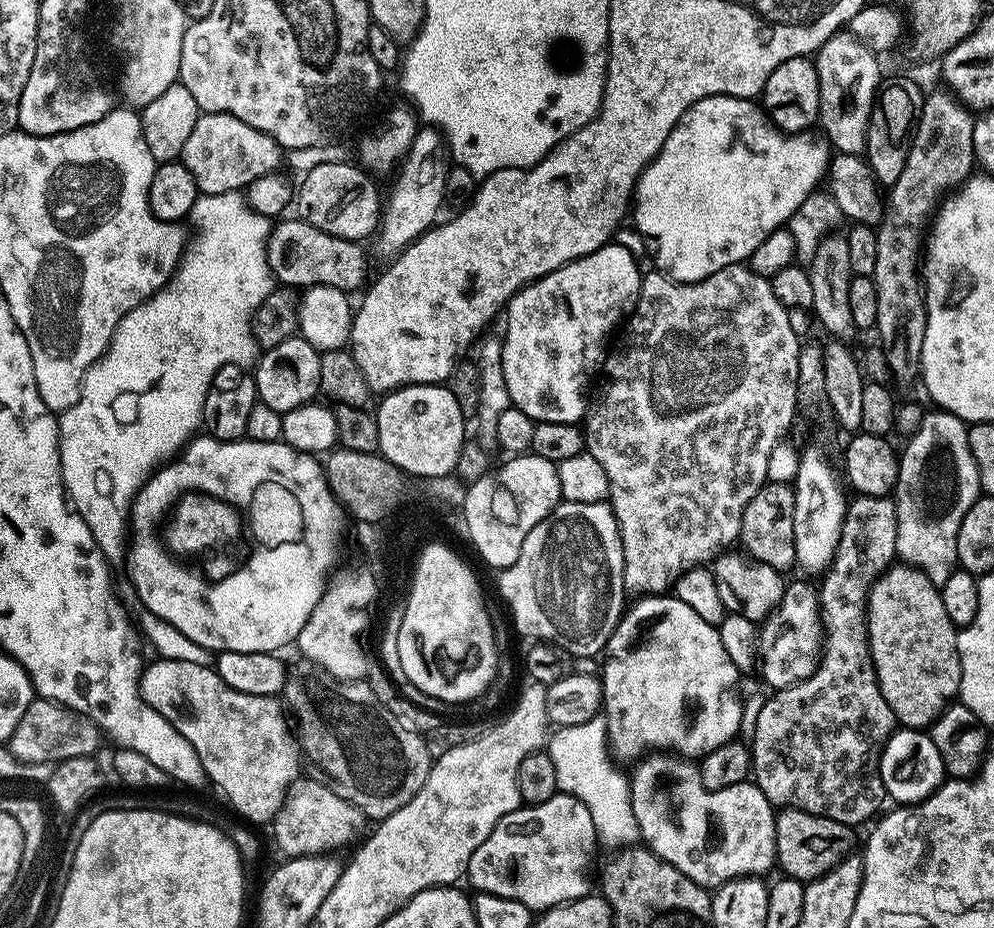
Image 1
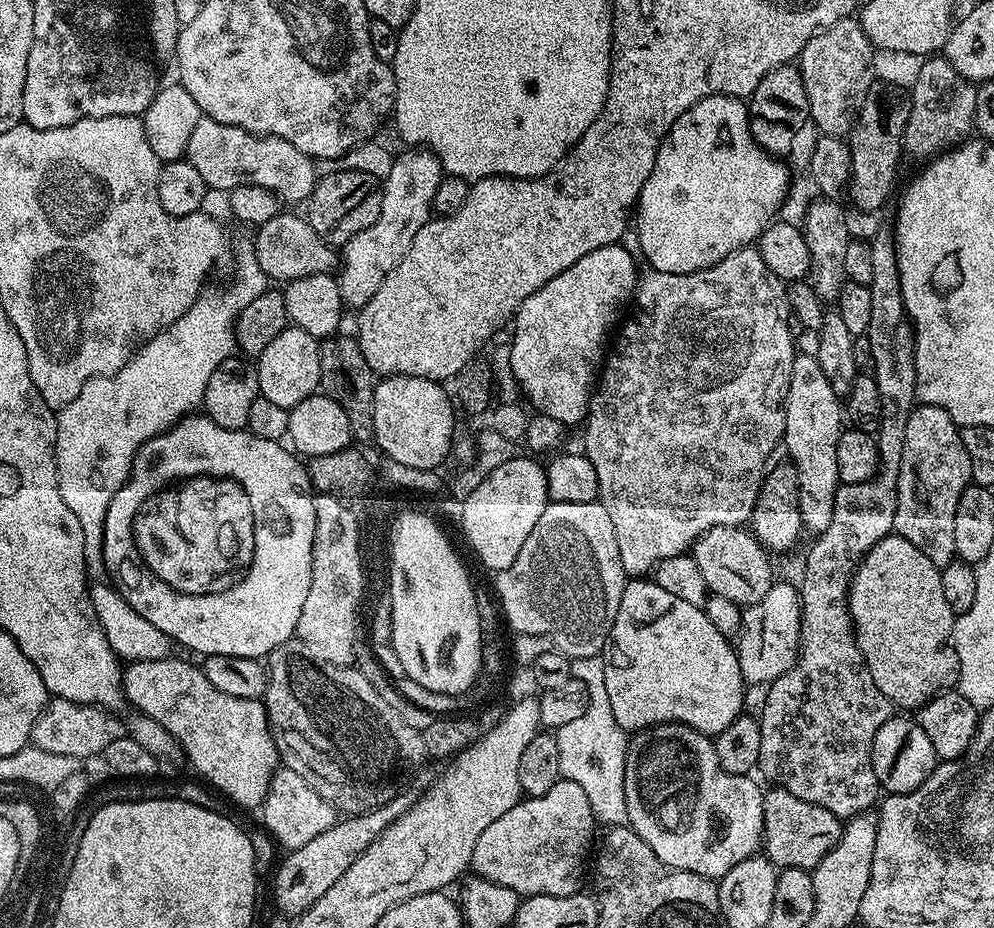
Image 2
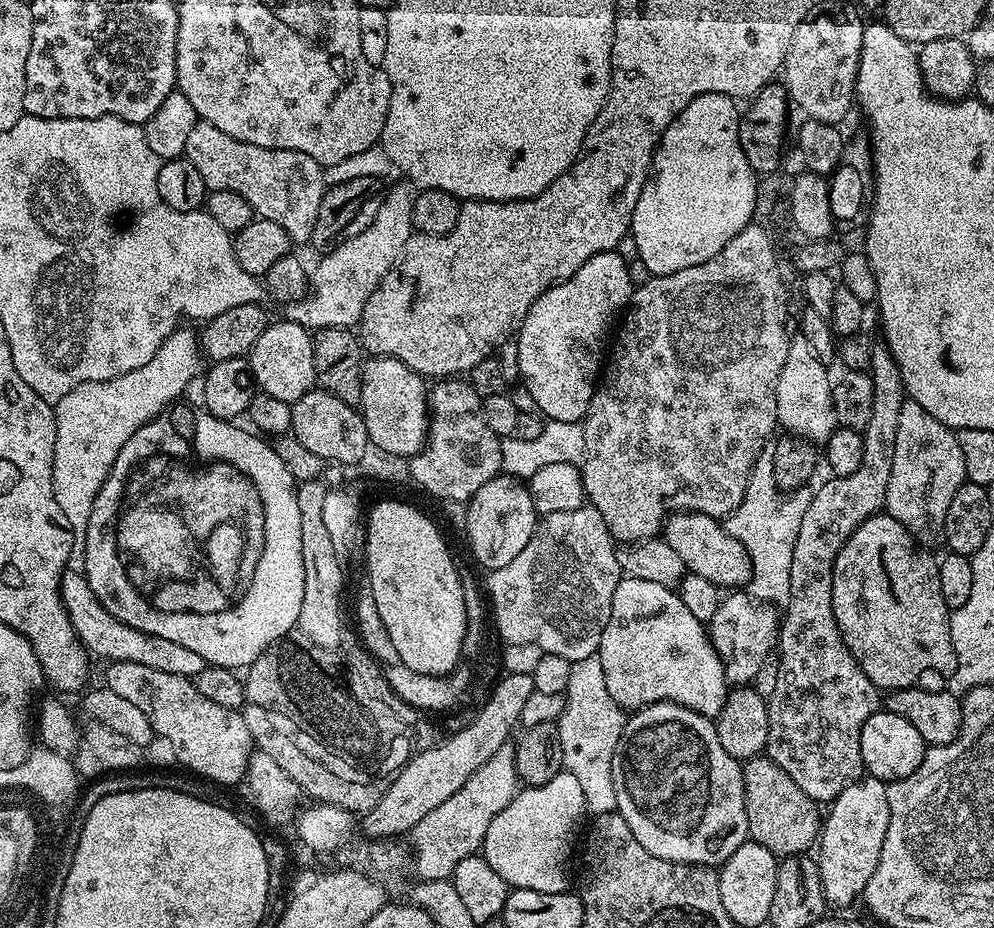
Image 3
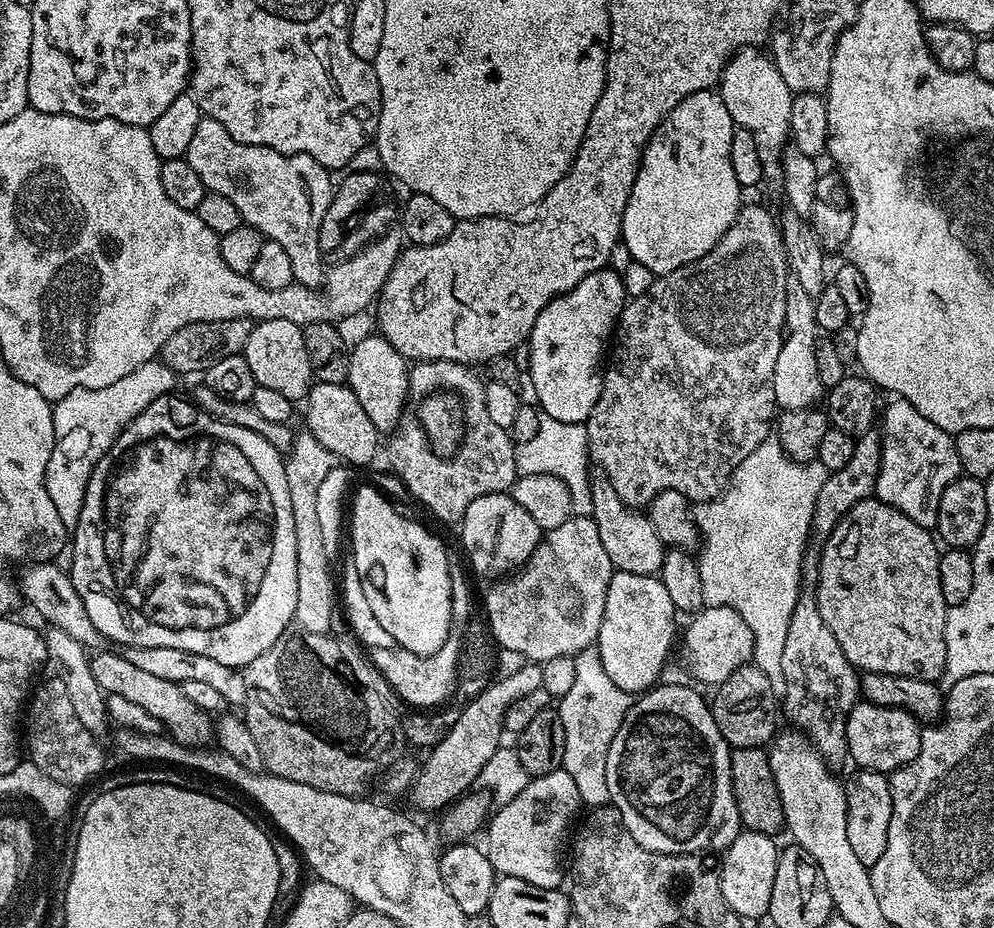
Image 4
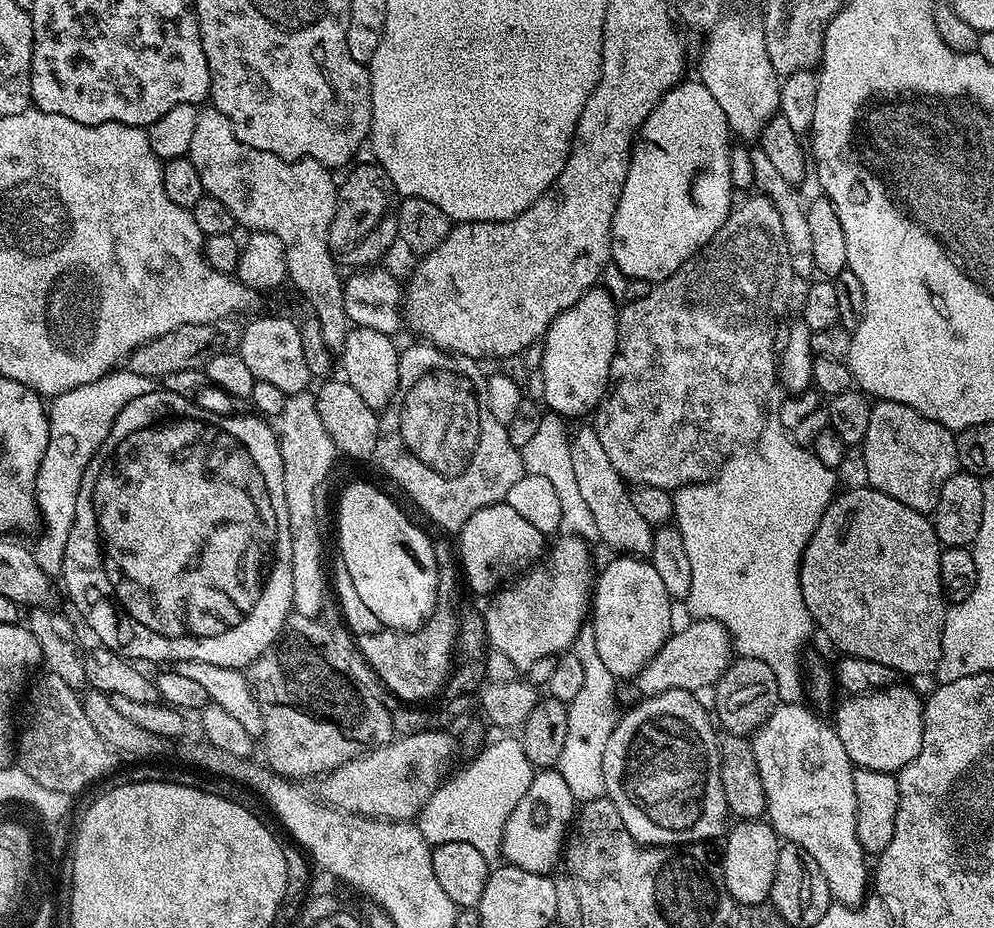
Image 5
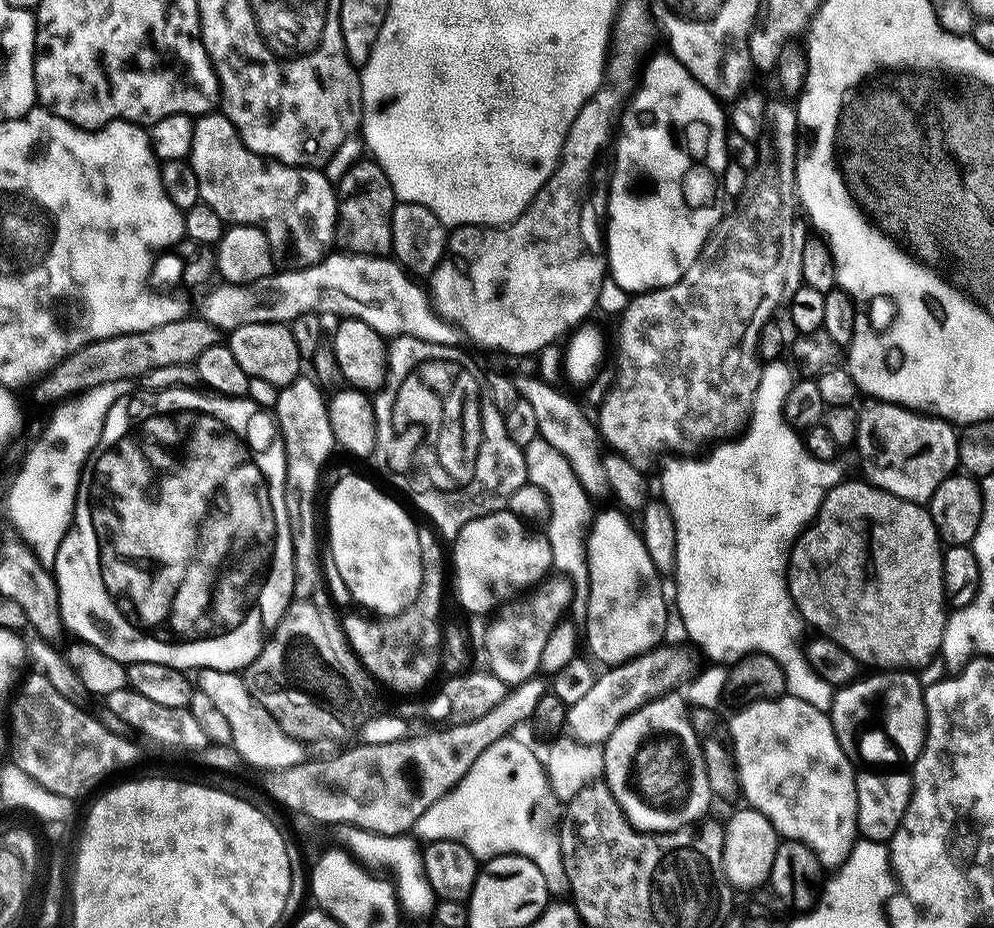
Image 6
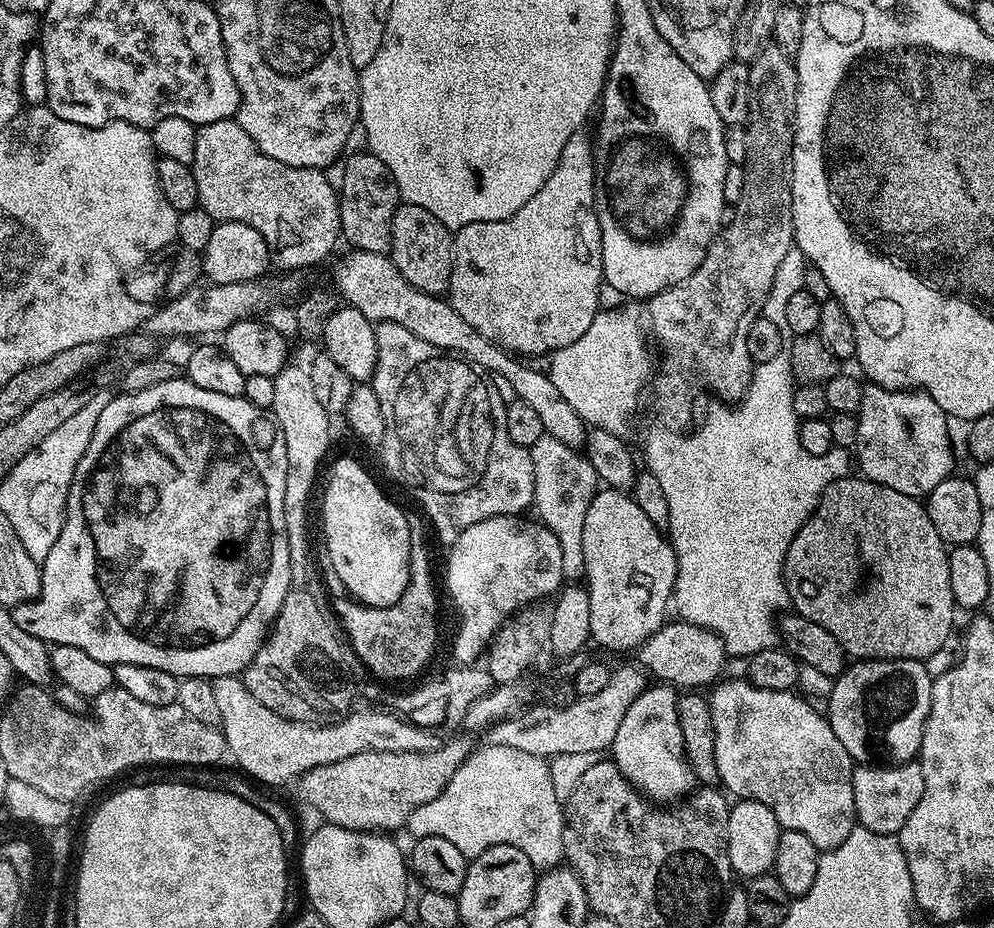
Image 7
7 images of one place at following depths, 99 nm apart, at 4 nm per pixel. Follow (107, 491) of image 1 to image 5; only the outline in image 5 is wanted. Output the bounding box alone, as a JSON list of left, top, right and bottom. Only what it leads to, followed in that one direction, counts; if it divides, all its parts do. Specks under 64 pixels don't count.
[34,370,153,577]

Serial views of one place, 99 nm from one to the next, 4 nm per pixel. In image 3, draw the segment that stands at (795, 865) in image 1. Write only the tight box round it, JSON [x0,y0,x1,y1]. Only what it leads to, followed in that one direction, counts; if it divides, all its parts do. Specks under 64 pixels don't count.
[743,754,822,858]

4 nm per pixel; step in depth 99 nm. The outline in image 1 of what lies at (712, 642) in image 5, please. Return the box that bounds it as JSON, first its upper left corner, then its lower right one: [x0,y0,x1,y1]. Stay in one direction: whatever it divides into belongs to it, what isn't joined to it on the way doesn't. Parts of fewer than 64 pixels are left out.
[758,580,826,690]

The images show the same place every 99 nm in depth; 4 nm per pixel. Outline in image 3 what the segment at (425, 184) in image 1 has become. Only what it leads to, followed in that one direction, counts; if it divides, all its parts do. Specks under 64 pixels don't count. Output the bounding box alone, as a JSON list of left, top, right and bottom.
[286,184,413,330]

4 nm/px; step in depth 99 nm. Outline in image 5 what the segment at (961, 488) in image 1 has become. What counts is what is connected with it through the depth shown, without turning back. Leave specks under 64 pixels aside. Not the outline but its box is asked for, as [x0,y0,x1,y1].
[862,400,958,514]

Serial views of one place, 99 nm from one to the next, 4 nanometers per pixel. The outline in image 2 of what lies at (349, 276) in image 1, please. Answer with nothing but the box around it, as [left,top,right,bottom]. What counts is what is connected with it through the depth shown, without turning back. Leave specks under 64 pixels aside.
[250,211,338,282]

